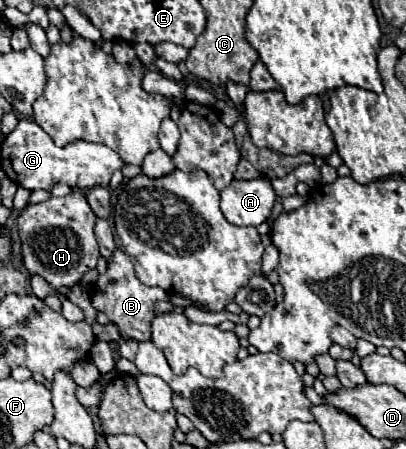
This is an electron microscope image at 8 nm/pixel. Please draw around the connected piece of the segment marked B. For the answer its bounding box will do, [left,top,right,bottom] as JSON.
[91,248,171,340]

